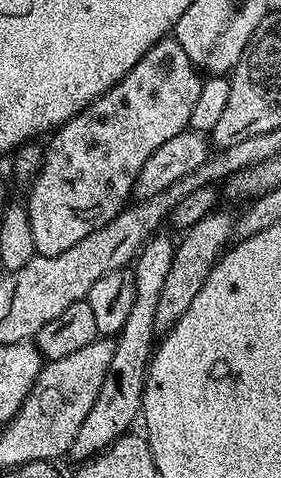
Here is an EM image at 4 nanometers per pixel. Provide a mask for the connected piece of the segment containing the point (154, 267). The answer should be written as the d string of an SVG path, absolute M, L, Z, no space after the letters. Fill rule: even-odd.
M160 232L144 243L134 259L131 267L134 276L134 304L130 307L130 316L126 316L126 324L122 324L120 333L115 335L116 351L110 359L110 368L106 368L106 380L102 382L94 405L80 425L69 450L69 457L73 457L76 462L88 461L108 449L131 429L130 424L134 418L139 417L148 363L158 338L154 328L154 311L162 297L162 287L166 285L166 276L170 273L175 251L173 239L168 239L164 232Z

